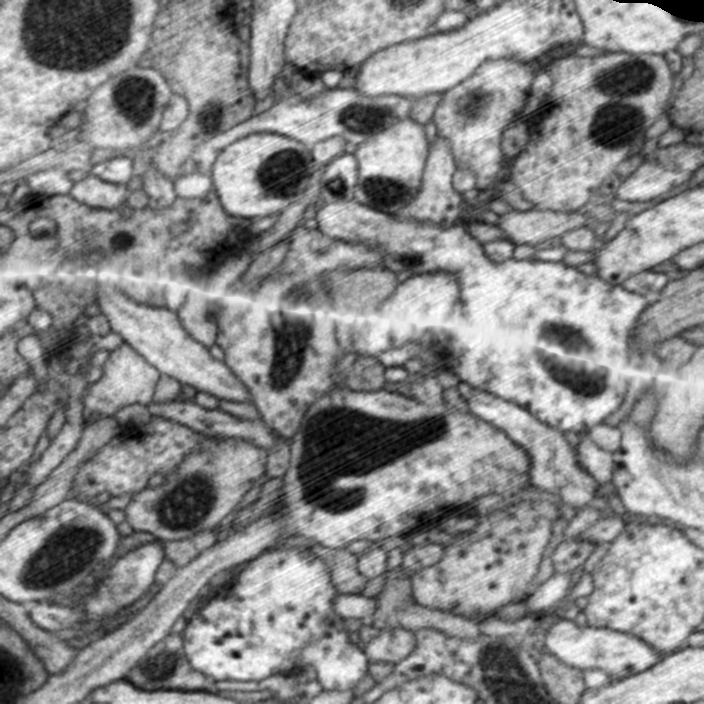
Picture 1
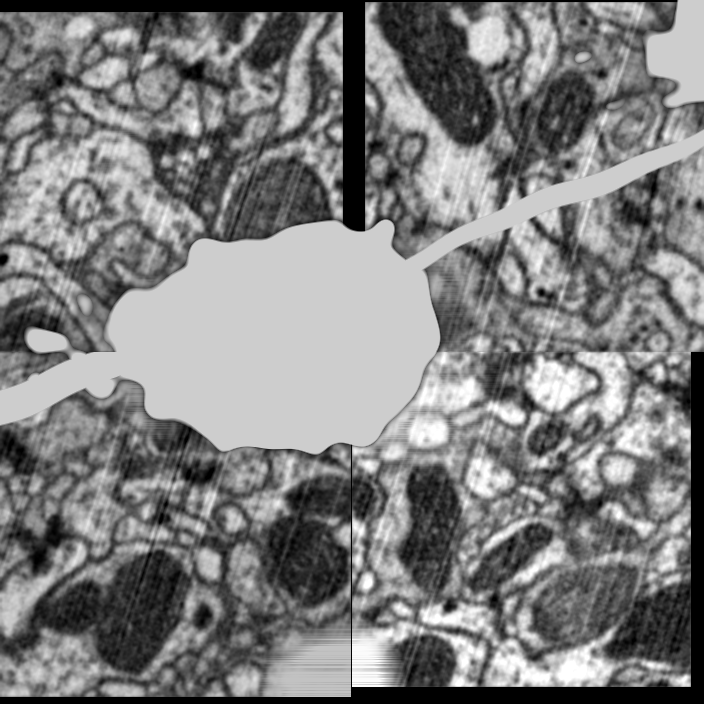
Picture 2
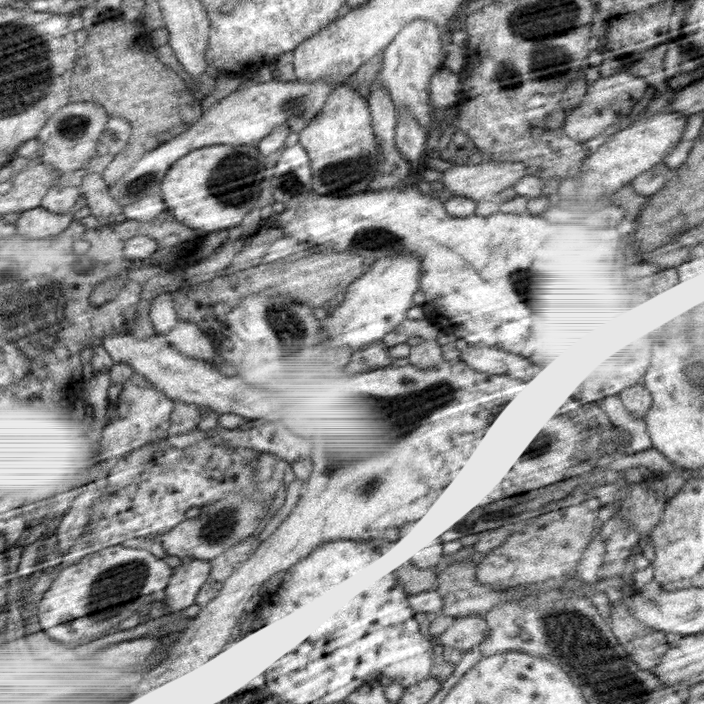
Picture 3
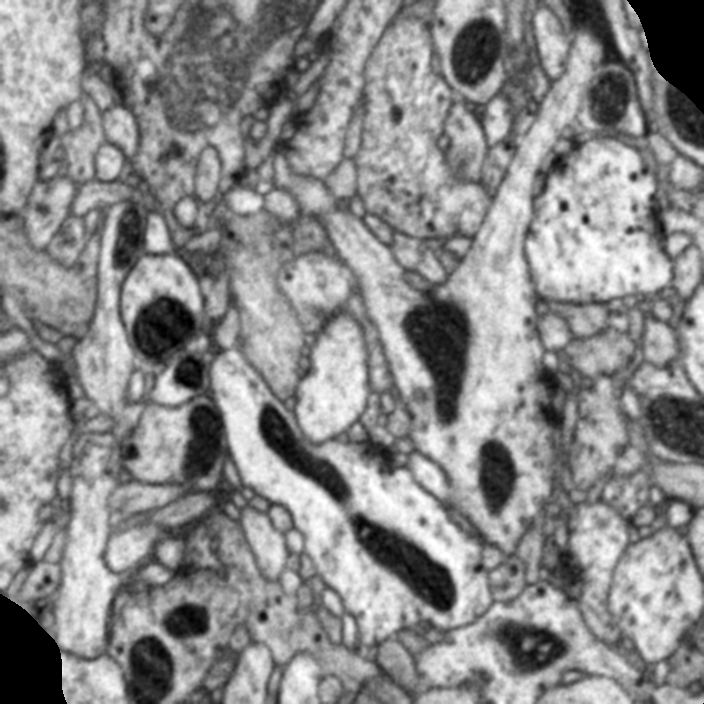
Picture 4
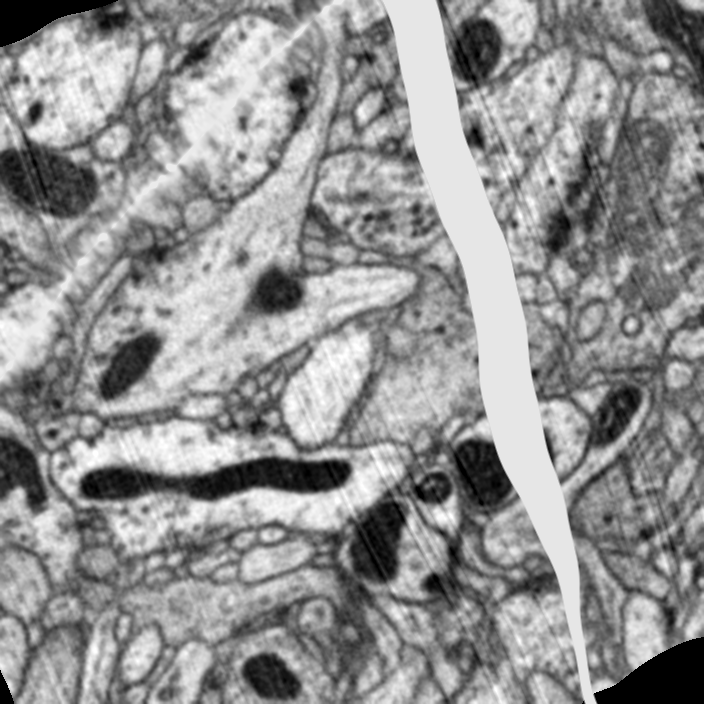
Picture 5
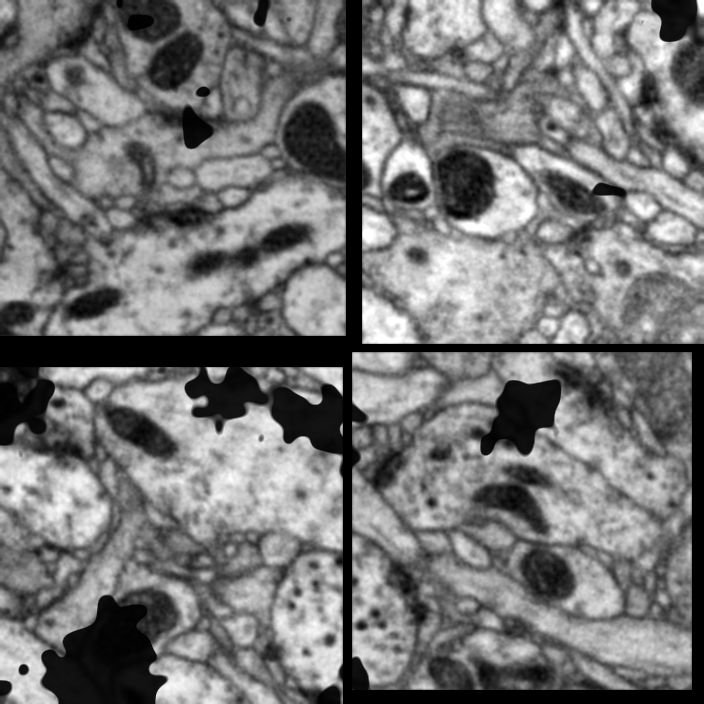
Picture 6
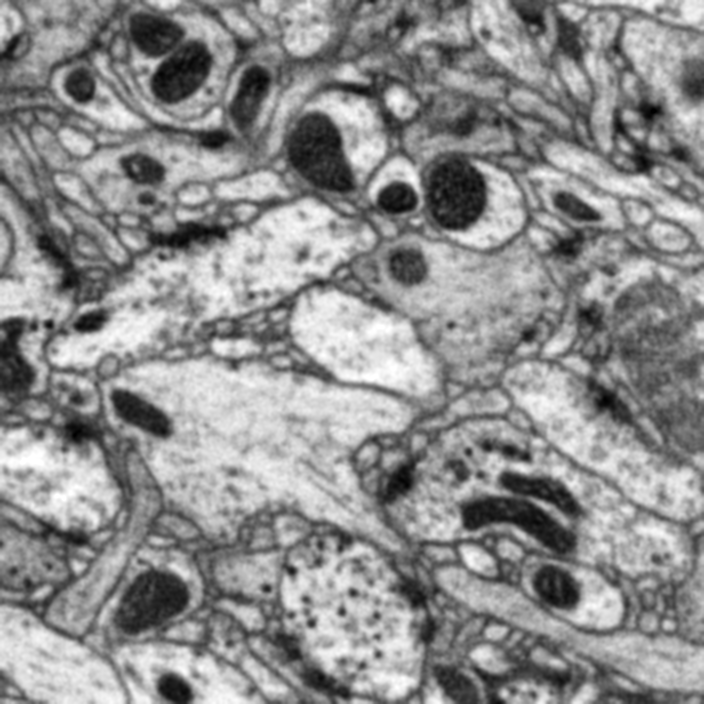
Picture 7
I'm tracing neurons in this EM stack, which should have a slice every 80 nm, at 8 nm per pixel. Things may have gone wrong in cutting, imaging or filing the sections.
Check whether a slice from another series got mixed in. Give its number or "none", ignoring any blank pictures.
2

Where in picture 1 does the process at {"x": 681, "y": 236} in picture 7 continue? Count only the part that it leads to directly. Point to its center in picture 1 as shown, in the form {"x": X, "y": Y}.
{"x": 92, "y": 192}

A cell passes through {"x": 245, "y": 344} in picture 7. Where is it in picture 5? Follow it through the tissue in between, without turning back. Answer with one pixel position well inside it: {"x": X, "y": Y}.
{"x": 198, "y": 407}

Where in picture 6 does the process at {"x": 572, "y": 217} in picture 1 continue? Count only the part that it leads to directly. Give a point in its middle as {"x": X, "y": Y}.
{"x": 253, "y": 171}

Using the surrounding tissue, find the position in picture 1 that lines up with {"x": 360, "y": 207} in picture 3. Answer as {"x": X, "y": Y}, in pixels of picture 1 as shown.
{"x": 402, "y": 225}

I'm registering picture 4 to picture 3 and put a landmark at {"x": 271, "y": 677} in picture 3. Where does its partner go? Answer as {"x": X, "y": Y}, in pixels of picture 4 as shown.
{"x": 594, "y": 135}

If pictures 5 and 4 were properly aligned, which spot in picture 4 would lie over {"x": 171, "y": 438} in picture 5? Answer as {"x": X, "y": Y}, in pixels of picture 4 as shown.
{"x": 417, "y": 514}

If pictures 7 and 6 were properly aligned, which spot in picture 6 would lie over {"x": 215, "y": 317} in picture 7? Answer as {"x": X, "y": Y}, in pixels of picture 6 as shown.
{"x": 209, "y": 301}

